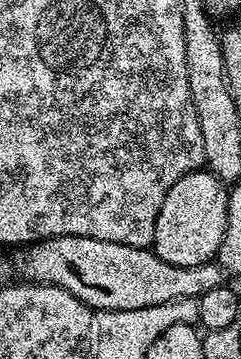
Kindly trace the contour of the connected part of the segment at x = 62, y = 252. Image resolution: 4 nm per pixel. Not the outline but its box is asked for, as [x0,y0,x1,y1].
[19,237,225,311]

